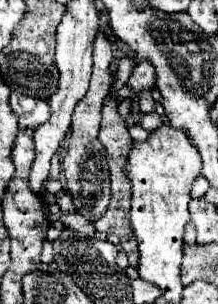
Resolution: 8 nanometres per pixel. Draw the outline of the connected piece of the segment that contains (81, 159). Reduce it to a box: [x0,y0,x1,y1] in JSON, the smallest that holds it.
[62,32,112,222]

